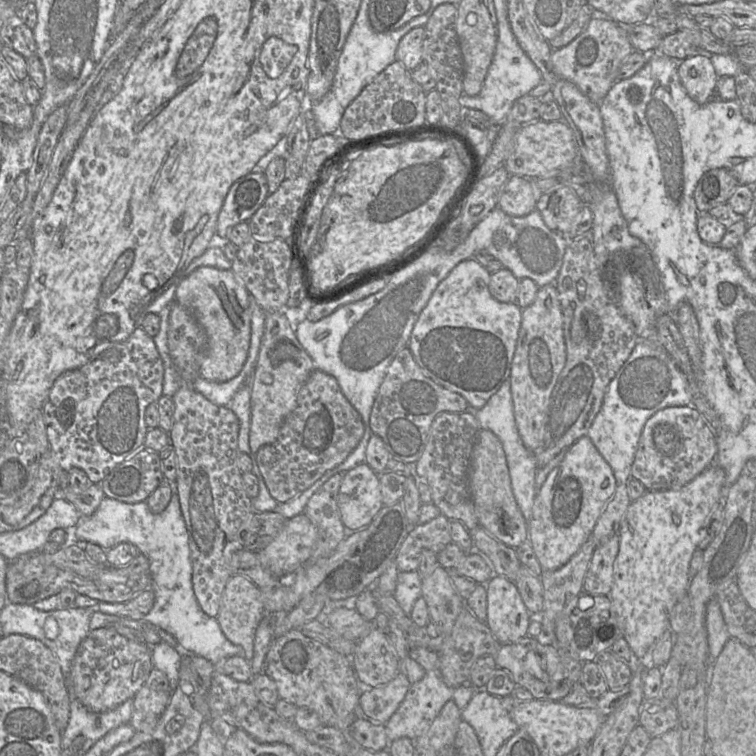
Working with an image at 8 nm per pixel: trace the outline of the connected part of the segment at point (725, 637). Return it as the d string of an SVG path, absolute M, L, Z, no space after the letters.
M711 599L706 608L706 629L708 639L708 665L713 664L726 642L730 639L727 626L720 609L718 601Z

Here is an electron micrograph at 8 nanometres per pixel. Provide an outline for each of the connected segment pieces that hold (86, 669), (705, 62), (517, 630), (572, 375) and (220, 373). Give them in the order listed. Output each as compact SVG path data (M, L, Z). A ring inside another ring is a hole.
M113 626L90 630L79 644L72 661L69 680L76 698L93 712L116 708L127 699L133 699L145 685L152 665L151 647L143 640L128 639Z
M691 55L679 62L678 74L688 95L699 104L706 104L716 95L718 76L707 55Z
M494 574L486 583L486 625L500 644L515 643L528 636L533 616L524 605L515 583Z
M590 235L568 241L555 287L561 304L566 363L550 398L543 442L536 451L538 468L587 435L601 409L611 380L629 358L639 340L632 322L605 293ZM585 313L593 313L598 318L597 334L588 332L584 321Z
M202 266L180 279L175 301L193 314L207 336L207 350L200 365L202 378L226 382L242 370L251 340L249 295L243 281L232 270Z

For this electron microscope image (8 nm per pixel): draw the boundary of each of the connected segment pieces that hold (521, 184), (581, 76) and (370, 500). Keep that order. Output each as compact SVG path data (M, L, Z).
M510 175L503 187L498 207L510 216L526 216L536 209L541 194L535 179Z
M592 17L586 29L568 45L552 49L554 72L574 83L594 103L600 104L614 83L624 60L634 51L624 26L610 18Z
M366 463L343 474L338 508L348 532L368 526L383 507L380 475Z

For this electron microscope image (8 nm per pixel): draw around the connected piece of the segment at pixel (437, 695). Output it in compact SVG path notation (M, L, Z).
M426 671L425 676L421 680L410 685L404 700L385 724L389 742L391 743L402 737L415 741L428 731L448 701L454 701L462 711L468 705L476 690L478 689L474 688L470 683L458 687L448 686L438 671Z

